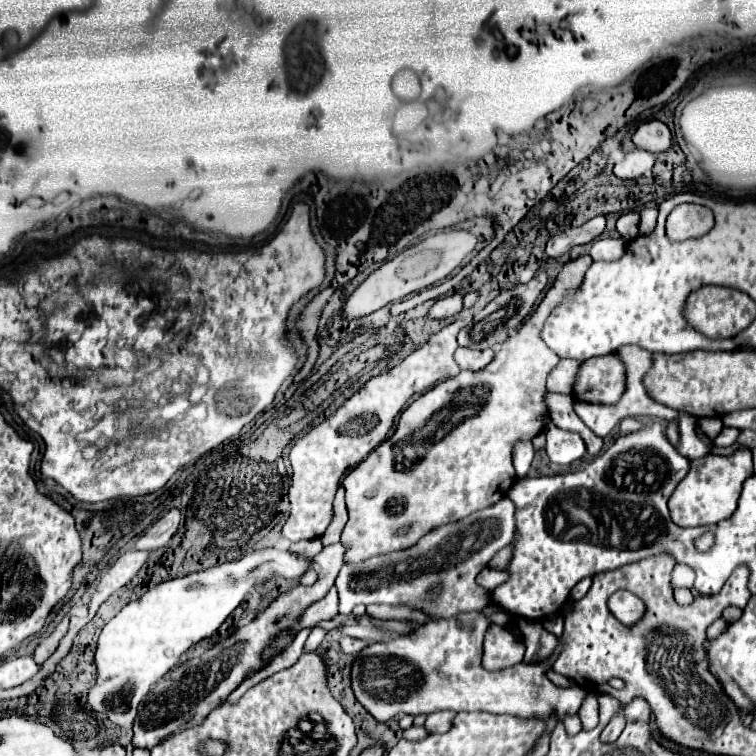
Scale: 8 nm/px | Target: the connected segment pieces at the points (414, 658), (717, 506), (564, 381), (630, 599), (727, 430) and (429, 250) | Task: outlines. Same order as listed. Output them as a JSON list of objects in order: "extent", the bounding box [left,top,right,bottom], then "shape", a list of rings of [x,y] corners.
[{"extent":[351,611,587,723],"shape":[[[473,611],[461,613],[457,619],[463,621],[463,629],[457,625],[455,617],[441,619],[439,623],[419,627],[415,633],[371,643],[361,655],[355,655],[351,689],[355,699],[377,723],[387,723],[397,715],[429,715],[443,709],[509,713],[521,719],[537,717],[543,721],[557,715],[561,723],[565,715],[575,715],[579,711],[587,691],[581,687],[557,687],[545,677],[545,671],[557,657],[549,657],[545,663],[537,665],[519,663],[511,669],[489,673],[481,667],[483,635],[489,627],[487,617]]]},{"extent":[669,449,753,527],"shape":[[[739,449],[731,457],[705,455],[701,459],[693,459],[689,473],[669,497],[671,521],[679,527],[697,527],[697,525],[711,525],[721,519],[727,519],[737,507],[741,485],[751,475],[753,475],[753,459],[749,449]]]},{"extent":[547,359,583,395],"shape":[[[561,359],[557,367],[547,375],[547,391],[571,395],[581,363],[583,361],[577,361],[577,359]]]},{"extent":[607,591,645,627],"shape":[[[615,591],[609,597],[607,605],[609,605],[609,611],[617,617],[617,621],[627,627],[639,623],[639,619],[643,619],[645,615],[645,603],[629,591]]]},{"extent":[713,427,740,447],"shape":[[[724,427],[713,441],[713,444],[719,447],[728,447],[736,442],[739,434],[740,430],[736,428]]]},{"extent":[341,231,477,321],"shape":[[[441,231],[435,233],[431,237],[427,237],[425,241],[405,249],[401,255],[397,255],[395,259],[383,263],[377,271],[373,271],[341,305],[341,313],[345,321],[353,321],[365,315],[375,313],[377,309],[399,301],[411,293],[417,293],[425,287],[435,285],[437,281],[445,279],[455,267],[461,265],[463,257],[475,247],[477,237],[473,237],[467,231]]]}]

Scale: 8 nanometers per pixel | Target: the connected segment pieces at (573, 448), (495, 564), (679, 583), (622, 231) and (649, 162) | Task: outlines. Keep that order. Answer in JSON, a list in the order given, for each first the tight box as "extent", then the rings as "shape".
[{"extent":[545,419,587,465],"shape":[[[547,419],[547,423],[545,423],[545,435],[547,435],[547,455],[553,463],[567,465],[579,457],[585,457],[585,453],[587,453],[585,443],[579,433],[563,431],[563,429],[555,427],[555,423],[551,419]]]},{"extent":[489,543,513,571],"shape":[[[509,543],[501,551],[497,551],[495,557],[489,561],[489,567],[491,569],[497,569],[497,571],[503,571],[503,569],[507,569],[511,557],[513,557],[513,543]]]},{"extent":[673,565,695,587],"shape":[[[675,565],[673,569],[673,587],[693,587],[695,571],[687,565]]]},{"extent":[617,211,639,241],"shape":[[[637,211],[621,215],[617,221],[617,231],[625,241],[631,241],[631,239],[635,239],[635,235],[639,235],[637,227],[639,227],[639,213]]]},{"extent":[613,149,655,179],"shape":[[[635,149],[635,151],[627,153],[625,159],[613,167],[613,173],[619,179],[635,179],[635,177],[649,173],[653,169],[653,163],[655,163],[655,155]]]}]

